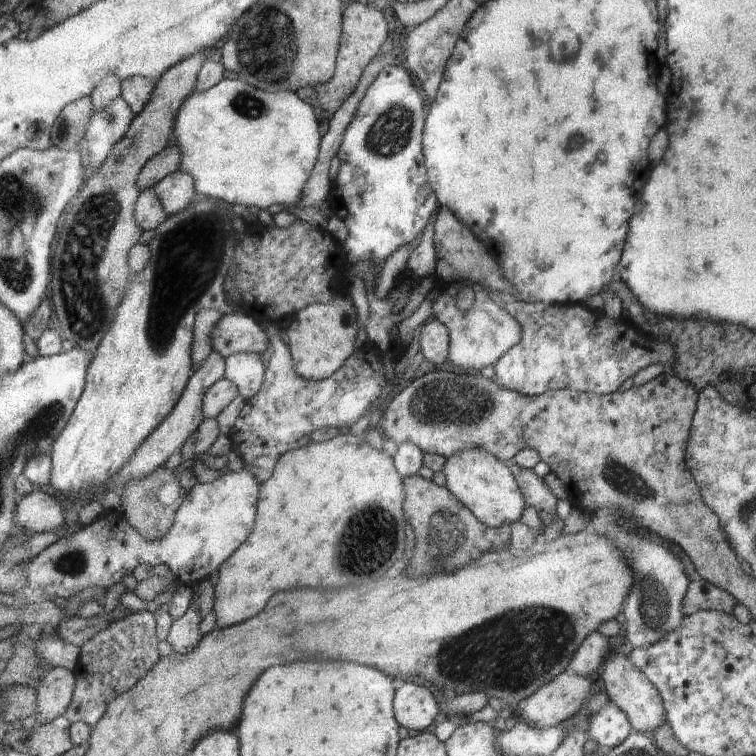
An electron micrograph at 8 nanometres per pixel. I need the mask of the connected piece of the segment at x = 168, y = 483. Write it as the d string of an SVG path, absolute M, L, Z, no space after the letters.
M160 466L158 470L150 472L144 478L136 478L128 482L127 486L121 489L121 493L123 495L122 511L132 526L136 526L140 534L144 534L146 538L160 540L175 525L177 513L187 501L189 491L181 482L179 470Z

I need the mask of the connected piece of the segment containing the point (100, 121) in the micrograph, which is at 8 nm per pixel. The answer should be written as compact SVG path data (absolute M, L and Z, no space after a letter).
M123 96L114 100L110 106L104 106L102 110L95 110L88 128L86 128L86 140L91 166L88 168L89 176L104 165L108 160L114 146L128 134L137 114Z

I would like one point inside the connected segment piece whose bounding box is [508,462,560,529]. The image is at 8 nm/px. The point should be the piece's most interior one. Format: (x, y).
(534, 490)

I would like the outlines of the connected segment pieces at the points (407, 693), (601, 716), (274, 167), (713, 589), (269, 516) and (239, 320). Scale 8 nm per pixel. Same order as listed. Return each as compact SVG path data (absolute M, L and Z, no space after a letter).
M412 682L396 687L395 715L400 726L422 732L432 726L438 714L438 704L428 688Z
M610 700L596 714L592 714L587 736L594 742L613 749L622 744L632 731L628 716Z
M222 79L212 90L208 92L198 92L188 98L188 102L182 106L178 120L176 121L175 142L182 148L182 168L184 172L192 174L196 180L197 190L209 197L221 199L229 205L235 207L258 206L264 210L285 209L290 212L291 209L298 206L298 200L302 196L302 188L306 180L312 174L312 168L316 164L318 156L318 146L320 146L320 134L318 134L318 122L316 122L315 111L308 103L304 103L295 92L266 92L265 90L250 86L247 82L238 79Z
M696 575L690 579L690 588L687 589L686 600L683 601L683 613L688 616L702 610L712 610L733 614L737 603L727 590Z
M338 433L336 438L328 442L310 441L308 446L302 446L296 450L289 450L276 462L274 473L267 481L260 485L260 518L256 518L256 534L248 538L240 545L240 550L236 549L236 554L223 563L219 569L218 584L215 585L215 598L213 611L217 618L217 627L232 626L256 616L258 612L264 610L264 604L268 598L278 592L278 590L292 590L296 586L316 586L316 588L346 588L346 586L362 586L366 582L376 580L376 576L382 576L404 552L404 538L406 538L406 516L404 516L404 476L394 468L394 459L388 453L382 450L372 448L366 444L363 435L354 435L352 433Z
M234 312L223 315L214 326L212 348L222 358L236 352L260 354L268 348L268 334L252 317Z

